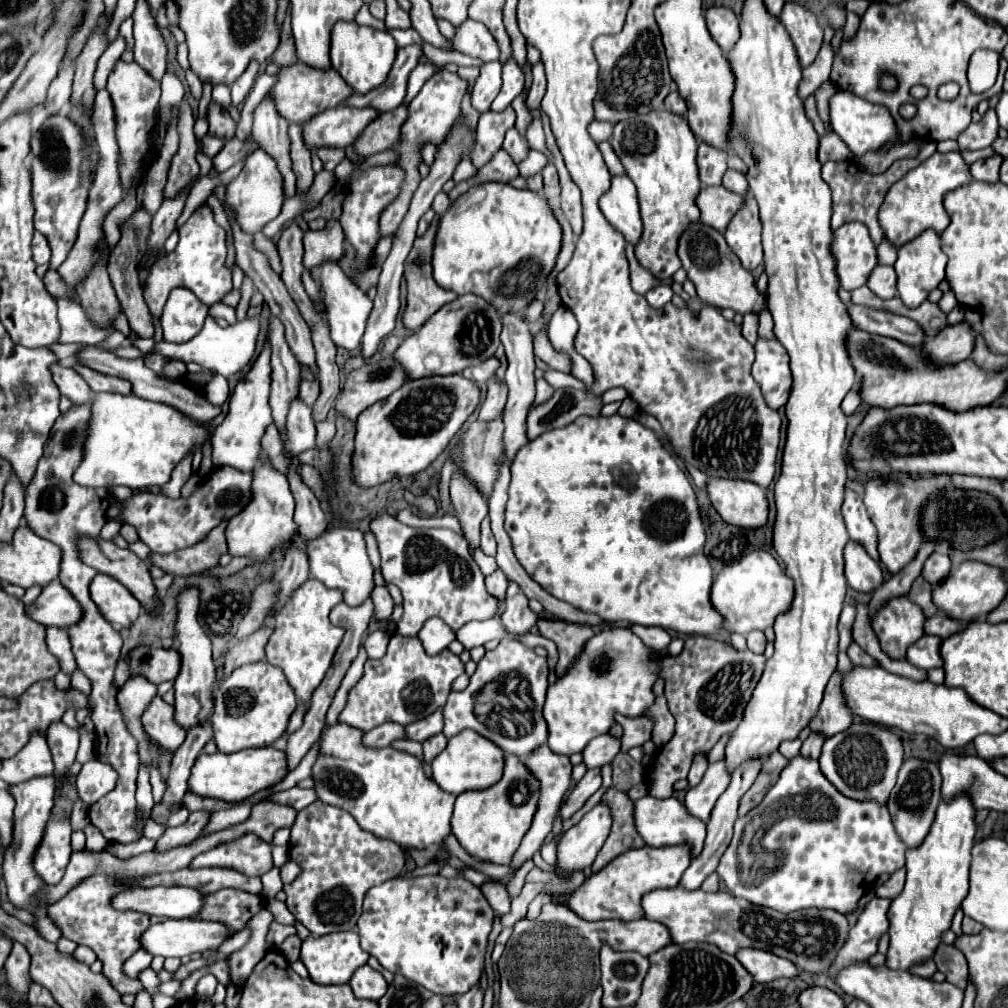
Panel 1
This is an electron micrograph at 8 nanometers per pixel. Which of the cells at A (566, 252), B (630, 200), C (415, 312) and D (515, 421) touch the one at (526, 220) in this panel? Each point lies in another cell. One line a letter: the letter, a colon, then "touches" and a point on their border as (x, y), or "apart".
A: touches (560, 246)
B: apart
C: touches (432, 266)
D: touches (511, 313)

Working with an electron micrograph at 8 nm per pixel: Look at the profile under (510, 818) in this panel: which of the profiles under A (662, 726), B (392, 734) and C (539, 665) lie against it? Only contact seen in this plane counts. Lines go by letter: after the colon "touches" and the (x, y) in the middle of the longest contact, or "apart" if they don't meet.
A: apart
B: apart
C: touches (514, 754)

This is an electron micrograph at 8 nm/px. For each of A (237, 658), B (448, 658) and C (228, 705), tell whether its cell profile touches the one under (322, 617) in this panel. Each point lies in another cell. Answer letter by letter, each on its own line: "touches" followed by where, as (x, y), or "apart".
A: touches (268, 640)
B: apart
C: touches (285, 677)

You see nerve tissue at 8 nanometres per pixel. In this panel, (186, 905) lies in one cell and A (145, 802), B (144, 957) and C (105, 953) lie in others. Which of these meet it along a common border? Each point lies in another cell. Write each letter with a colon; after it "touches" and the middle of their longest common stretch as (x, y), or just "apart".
A: apart
B: apart
C: touches (126, 910)

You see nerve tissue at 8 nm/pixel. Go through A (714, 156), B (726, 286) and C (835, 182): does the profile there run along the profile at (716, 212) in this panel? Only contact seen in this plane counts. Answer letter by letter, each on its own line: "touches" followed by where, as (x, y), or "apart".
A: touches (711, 186)
B: touches (711, 227)
C: apart

